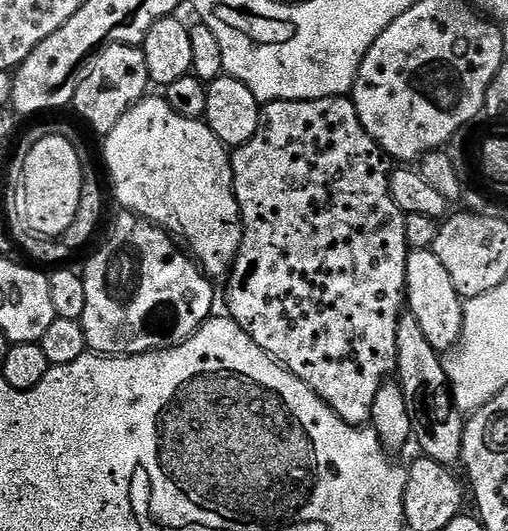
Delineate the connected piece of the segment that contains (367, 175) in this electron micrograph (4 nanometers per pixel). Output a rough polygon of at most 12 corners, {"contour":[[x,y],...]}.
{"contour":[[348,96],[232,150],[228,316],[348,425],[397,368],[406,214]]}

